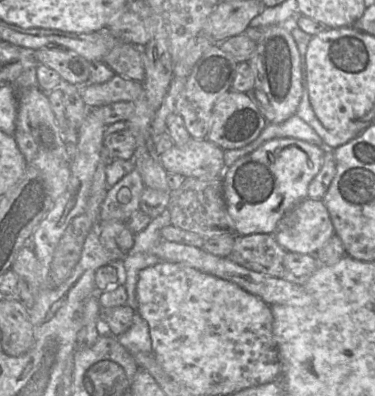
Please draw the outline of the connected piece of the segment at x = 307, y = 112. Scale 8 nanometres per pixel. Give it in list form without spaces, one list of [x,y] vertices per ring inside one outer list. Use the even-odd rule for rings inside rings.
[[[302,88],[302,97],[295,115],[280,124],[267,123],[260,135],[250,144],[224,151],[225,168],[239,158],[253,152],[264,142],[274,138],[296,138],[308,143],[334,150],[357,137],[355,133],[333,134],[316,117],[309,100],[308,88]]]

